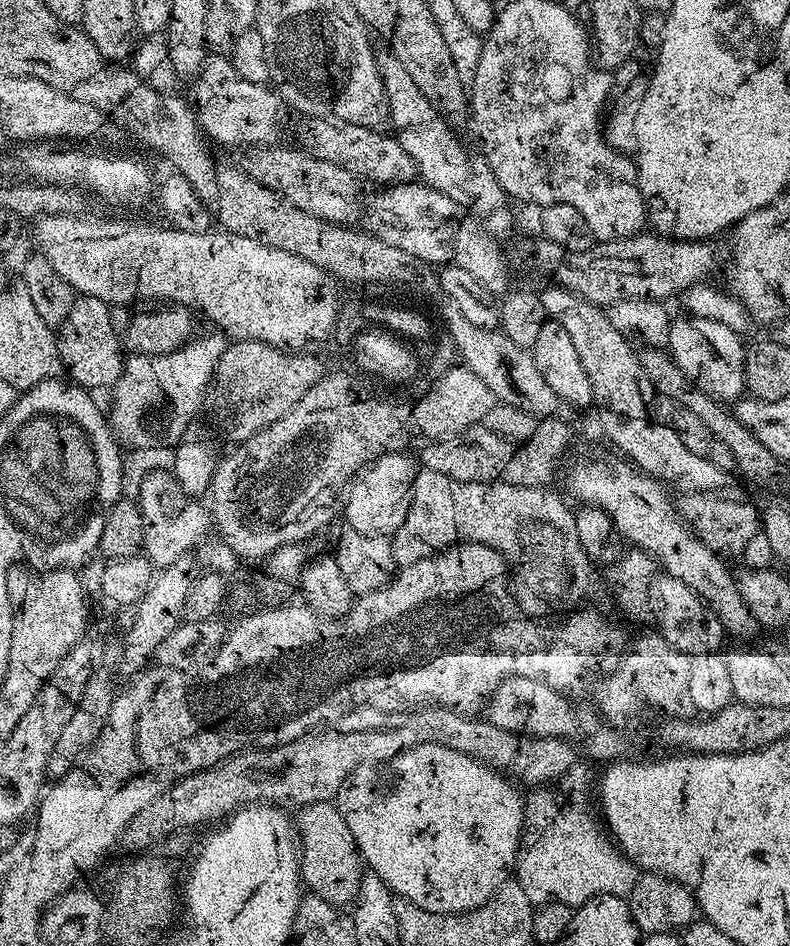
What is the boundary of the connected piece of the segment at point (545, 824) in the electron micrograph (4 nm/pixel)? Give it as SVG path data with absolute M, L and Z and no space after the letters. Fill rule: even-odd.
M548 796L544 800L544 805L532 803L527 807L525 813L525 828L521 837L521 847L517 852L517 860L514 865L514 873L518 880L516 880L517 885L526 891L526 896L530 898L533 905L542 906L552 901L557 903L564 903L571 908L577 908L584 905L590 898L613 894L615 896L629 897L632 893L634 886L636 885L637 878L640 875L639 868L629 857L625 856L618 848L617 845L611 840L603 821L597 816L597 818L592 814L591 810L580 800L574 802L566 802L563 804L560 800L554 800L552 797Z

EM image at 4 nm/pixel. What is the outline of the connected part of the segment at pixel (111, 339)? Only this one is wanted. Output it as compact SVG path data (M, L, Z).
M77 295L72 309L58 328L58 356L68 363L71 379L85 389L107 389L113 385L125 369L126 352L122 347L121 333L116 333L112 312L107 303L98 296Z

